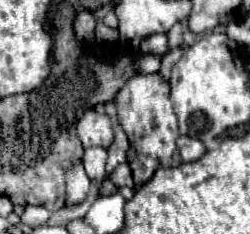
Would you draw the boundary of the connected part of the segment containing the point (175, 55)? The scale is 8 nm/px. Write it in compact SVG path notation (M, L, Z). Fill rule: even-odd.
M176 47L176 49L170 49L164 57L162 57L162 67L160 67L160 75L164 79L170 79L170 69L174 67L174 63L180 59L180 55L184 53L182 47Z

